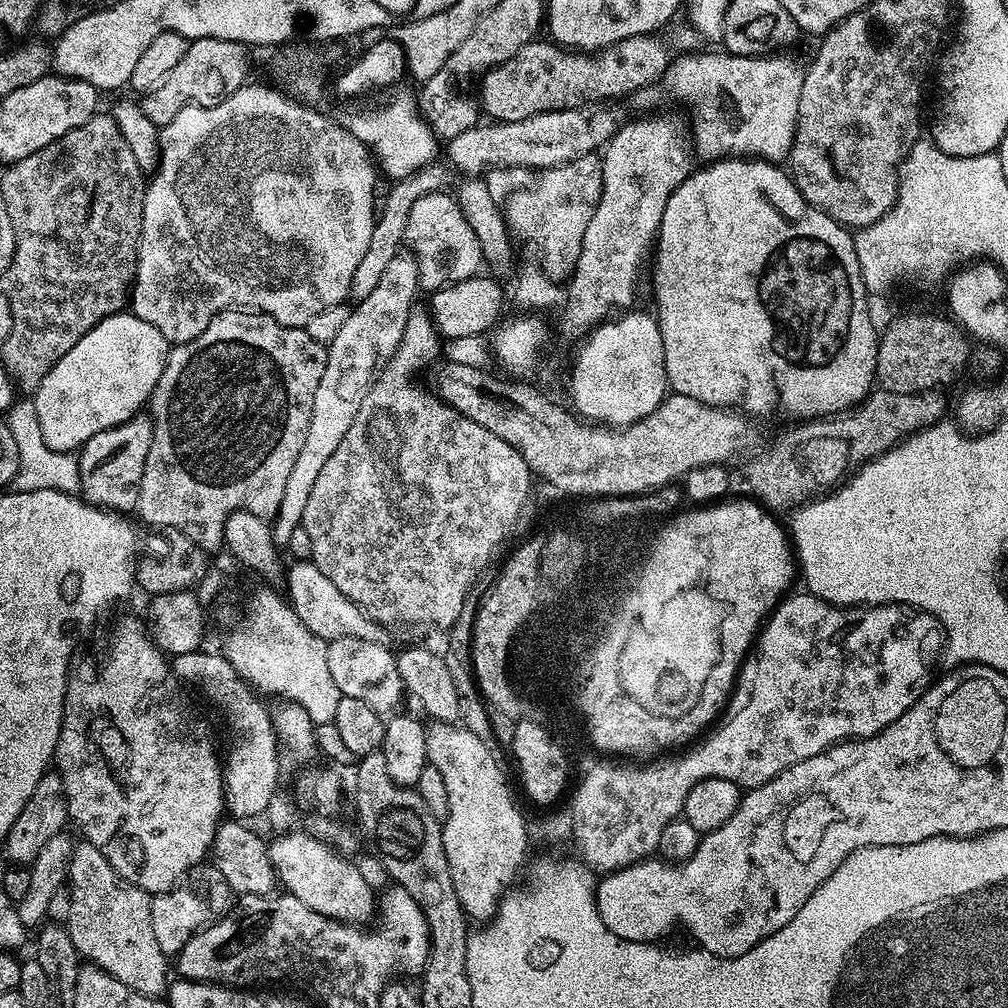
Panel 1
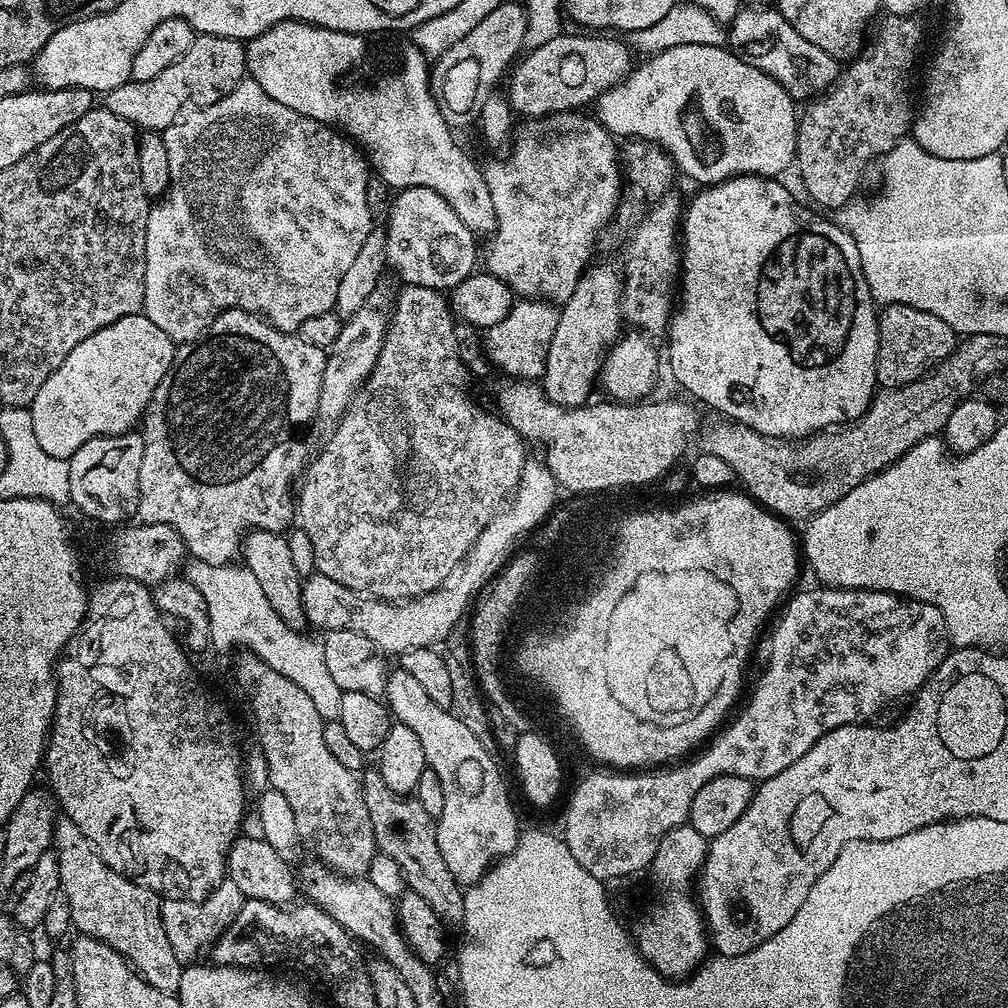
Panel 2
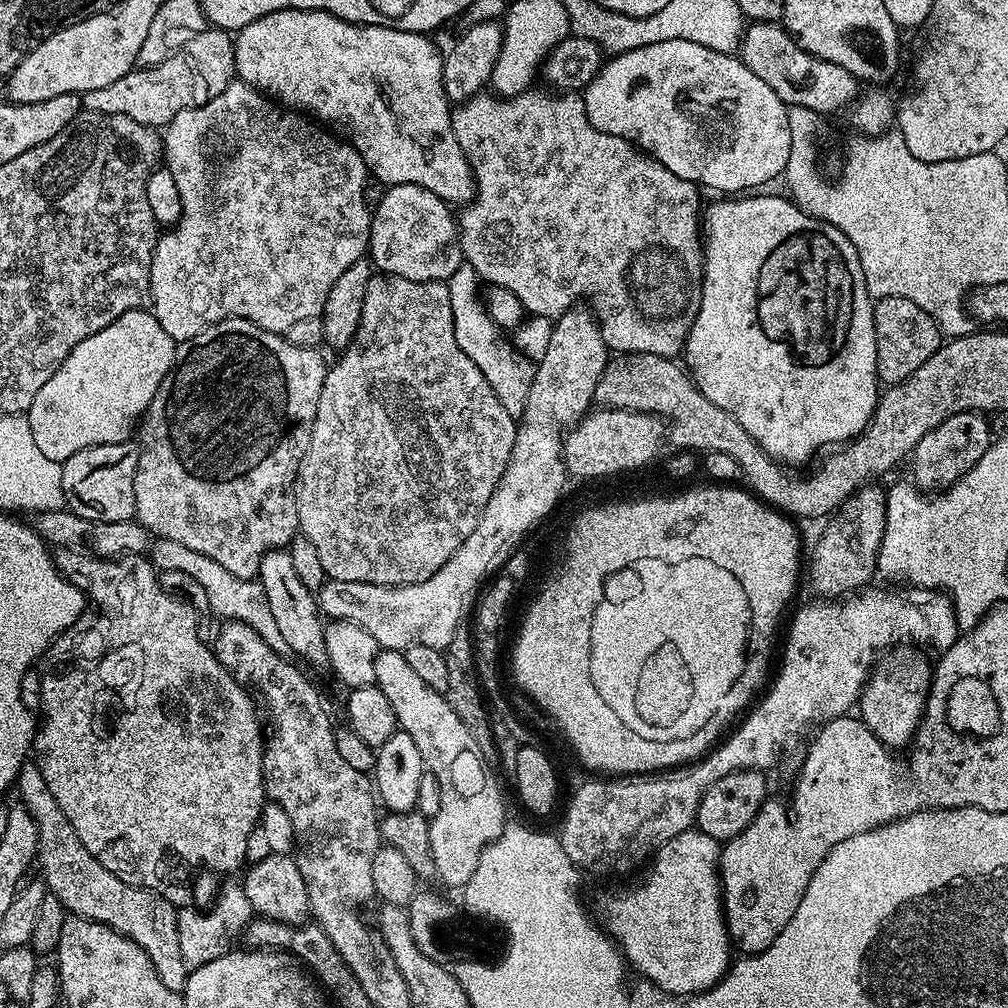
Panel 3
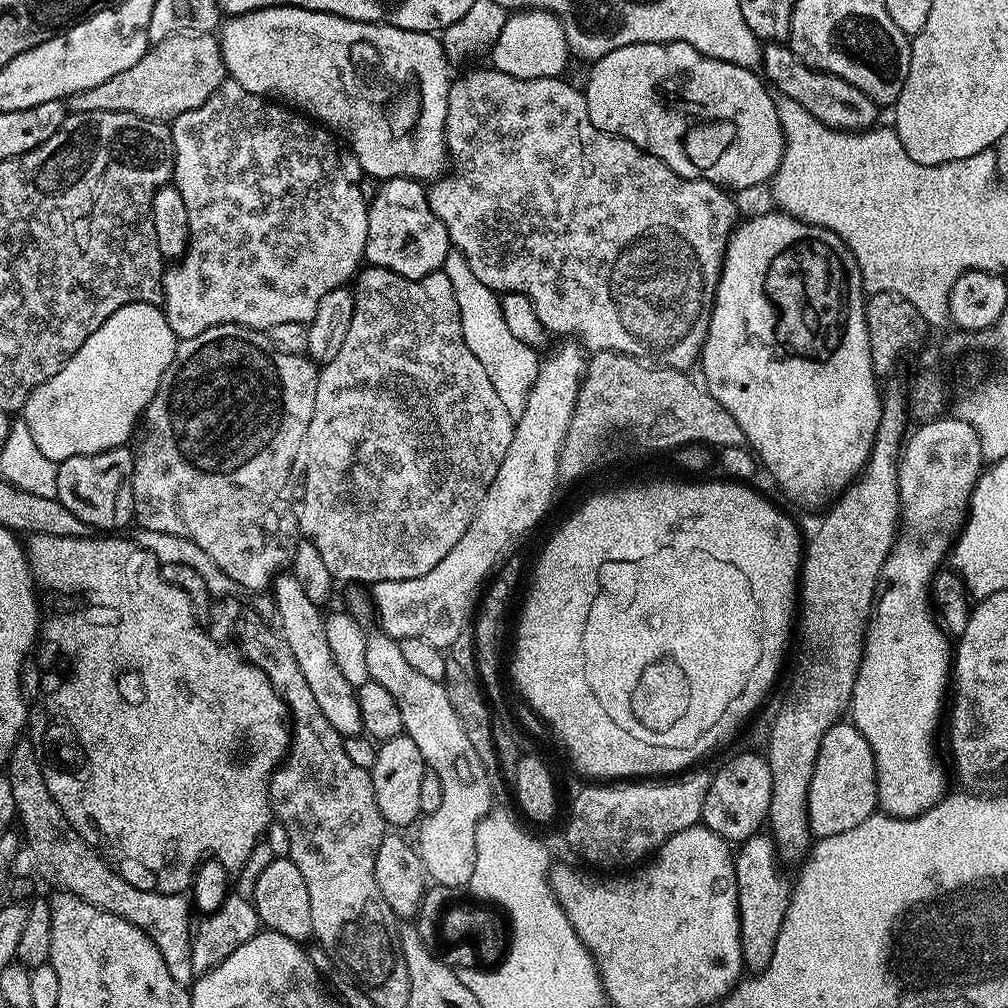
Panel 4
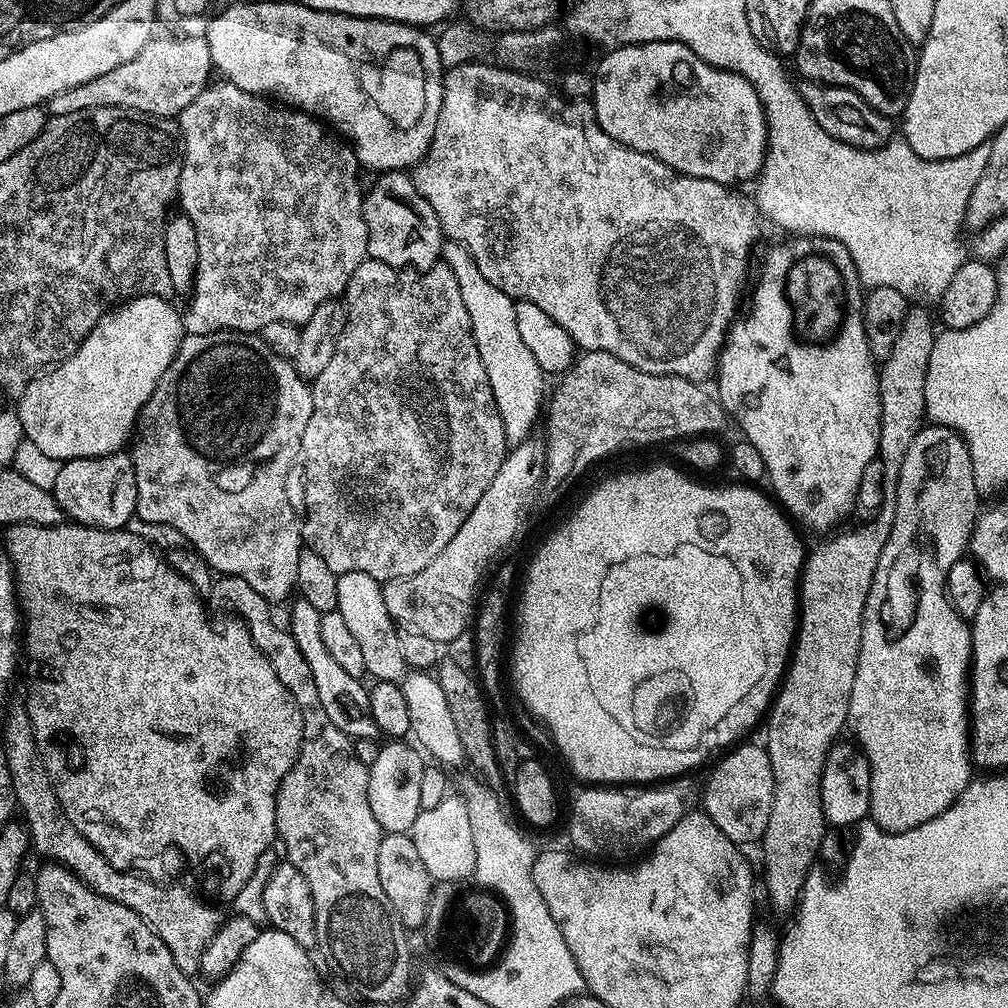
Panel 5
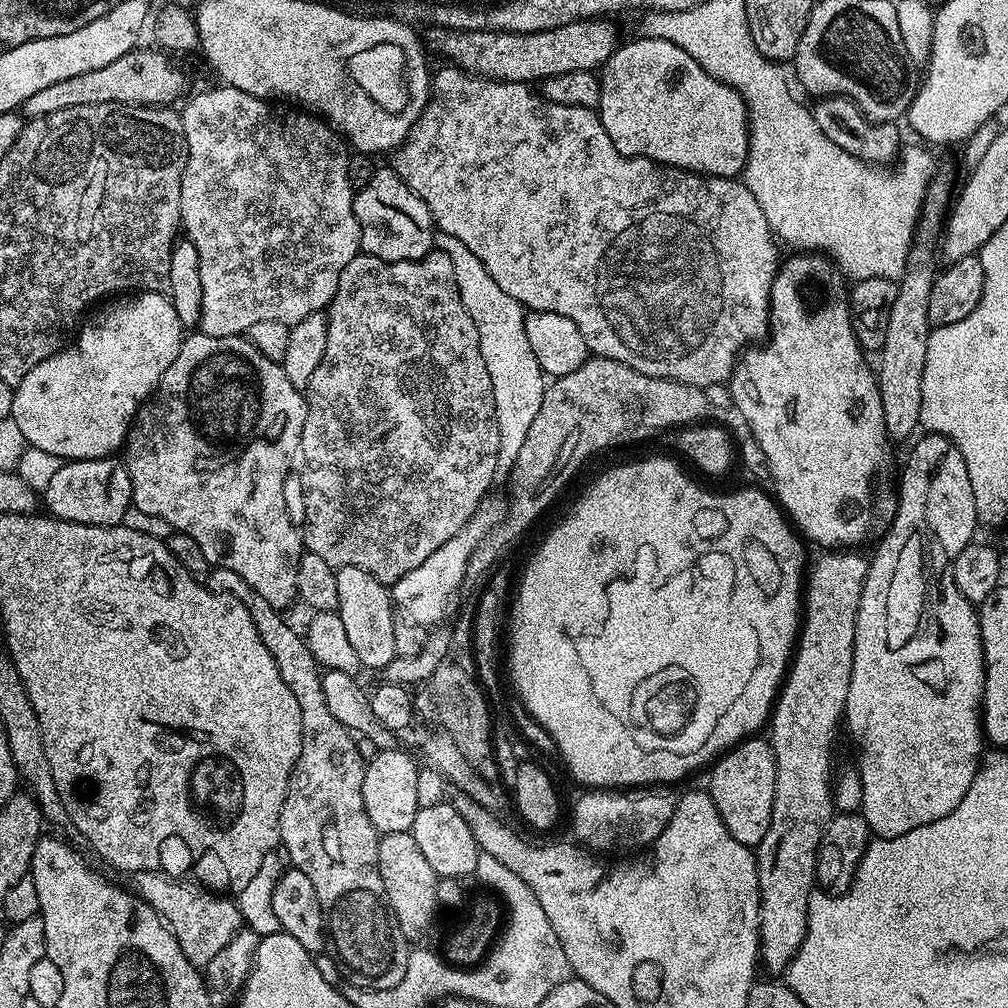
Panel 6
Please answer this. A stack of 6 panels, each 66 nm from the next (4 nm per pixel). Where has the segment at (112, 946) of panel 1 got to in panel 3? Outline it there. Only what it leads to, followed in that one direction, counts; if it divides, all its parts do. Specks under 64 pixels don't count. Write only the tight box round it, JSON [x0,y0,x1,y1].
[14,762,190,993]

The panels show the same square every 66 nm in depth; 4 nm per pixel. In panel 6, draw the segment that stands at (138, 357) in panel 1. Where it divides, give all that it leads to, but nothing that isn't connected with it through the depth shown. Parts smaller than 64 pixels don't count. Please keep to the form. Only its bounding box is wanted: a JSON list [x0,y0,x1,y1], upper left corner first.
[10,292,182,461]

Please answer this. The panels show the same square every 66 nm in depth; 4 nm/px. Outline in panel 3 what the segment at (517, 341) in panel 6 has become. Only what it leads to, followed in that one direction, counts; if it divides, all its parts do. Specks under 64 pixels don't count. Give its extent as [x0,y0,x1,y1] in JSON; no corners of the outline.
[446,262,536,418]

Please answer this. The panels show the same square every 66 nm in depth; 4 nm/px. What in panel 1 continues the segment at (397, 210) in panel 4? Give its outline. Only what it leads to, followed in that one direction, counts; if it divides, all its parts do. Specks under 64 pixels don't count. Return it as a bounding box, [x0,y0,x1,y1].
[403,190,484,293]

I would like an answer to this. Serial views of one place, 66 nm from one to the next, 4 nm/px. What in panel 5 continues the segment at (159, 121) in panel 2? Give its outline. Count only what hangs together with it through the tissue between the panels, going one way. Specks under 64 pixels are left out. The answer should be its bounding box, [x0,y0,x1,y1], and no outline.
[46,36,214,117]

